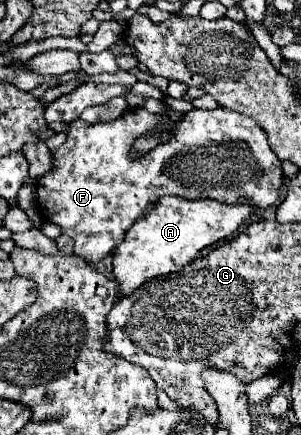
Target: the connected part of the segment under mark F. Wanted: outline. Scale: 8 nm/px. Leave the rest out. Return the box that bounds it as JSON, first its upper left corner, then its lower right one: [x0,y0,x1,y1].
[35,107,281,263]

